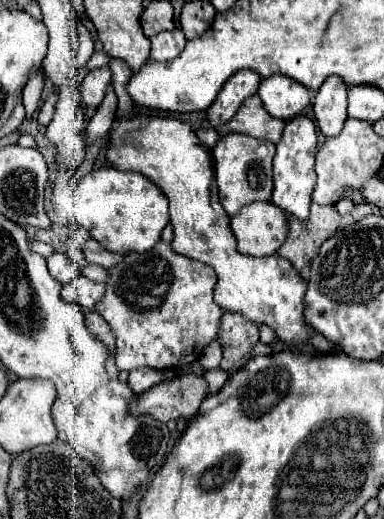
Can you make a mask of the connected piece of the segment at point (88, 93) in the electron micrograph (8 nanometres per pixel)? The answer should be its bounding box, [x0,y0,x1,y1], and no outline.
[78,67,110,109]

